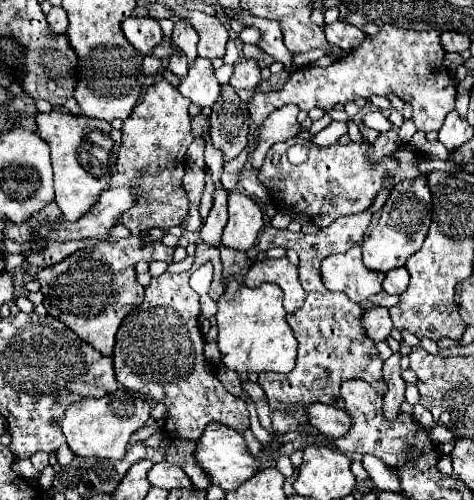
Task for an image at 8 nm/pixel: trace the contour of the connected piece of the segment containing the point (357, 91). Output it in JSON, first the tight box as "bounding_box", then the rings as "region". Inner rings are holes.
{"bounding_box":[249,25,457,133],"region":[[[383,25],[377,35],[367,35],[359,47],[329,67],[301,67],[291,73],[281,91],[255,93],[249,101],[253,127],[257,129],[271,111],[287,103],[297,105],[301,111],[309,111],[313,107],[333,109],[337,103],[347,103],[359,97],[397,95],[413,107],[413,123],[417,129],[423,129],[425,133],[439,131],[447,113],[455,107],[457,93],[457,81],[445,69],[443,57],[445,51],[437,31],[403,31]]]}

